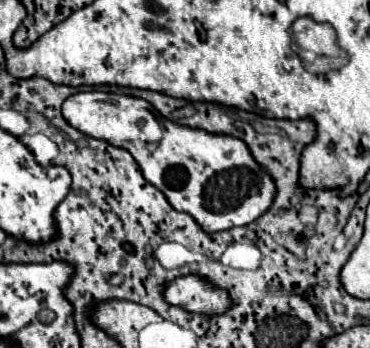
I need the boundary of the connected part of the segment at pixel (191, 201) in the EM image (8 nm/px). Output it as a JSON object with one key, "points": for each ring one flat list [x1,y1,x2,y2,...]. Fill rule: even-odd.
{"points":[[99,90,77,92,69,96,63,102,63,116,79,132,91,138,107,140,113,146,129,150,137,160,137,164,141,166,145,180,157,186,167,196,167,200,175,210,191,214,205,232,219,232,219,230,229,230,233,226,247,226,255,222,261,214,265,214,275,202,277,196,275,180,261,168,261,164,257,164,257,160,253,160,249,148,245,148,245,142,237,136,211,134,201,128,189,128,173,120,163,120,163,116,155,112,153,104,143,98,99,92]]}

